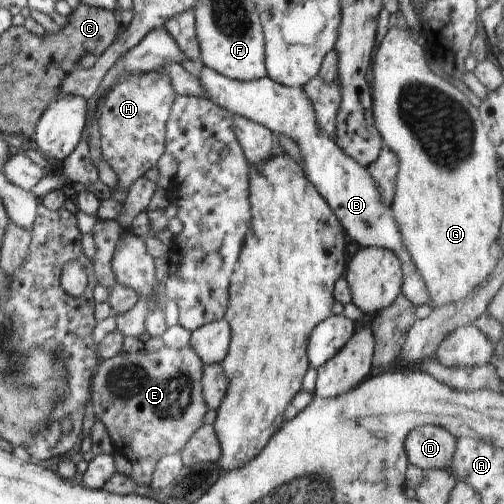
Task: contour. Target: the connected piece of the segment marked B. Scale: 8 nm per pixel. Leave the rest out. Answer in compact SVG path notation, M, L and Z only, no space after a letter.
M204 65L197 76L205 96L223 109L233 112L252 122L264 125L277 137L295 140L301 154L301 167L305 177L316 187L326 200L340 224L354 242L361 247L378 247L391 250L401 260L403 283L401 292L417 307L430 304L427 286L412 262L411 254L404 248L400 231L397 229L391 206L382 202L375 180L368 174L367 167L352 160L326 132L317 125L312 101L303 87L289 87L273 81L270 77L237 81Z

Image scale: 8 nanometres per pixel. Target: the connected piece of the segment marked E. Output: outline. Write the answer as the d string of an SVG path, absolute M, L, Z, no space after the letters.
M189 344L179 349L165 346L161 352L122 351L112 358L100 361L96 374L91 380L91 401L95 418L106 427L114 451L130 461L131 477L136 487L148 486L150 489L149 484L158 461L163 456L180 454L188 439L203 425L202 420L209 410L201 387L203 365L200 357Z

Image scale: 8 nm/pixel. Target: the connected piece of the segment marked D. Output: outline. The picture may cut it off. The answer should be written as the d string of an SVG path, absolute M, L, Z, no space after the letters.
M422 425L408 433L405 451L409 464L424 469L450 468L454 456L456 437L446 429Z

